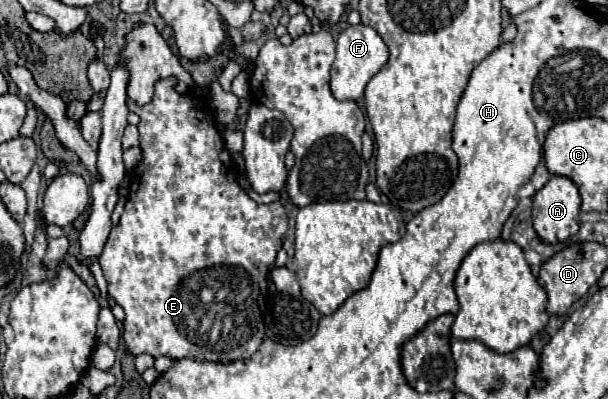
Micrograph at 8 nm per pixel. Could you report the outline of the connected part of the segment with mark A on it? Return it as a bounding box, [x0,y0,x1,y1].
[532,174,580,242]

